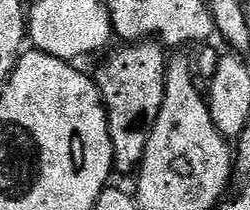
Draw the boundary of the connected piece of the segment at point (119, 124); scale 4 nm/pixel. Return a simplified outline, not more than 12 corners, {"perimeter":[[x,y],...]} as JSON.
{"perimeter":[[111,49],[96,81],[114,170],[142,165],[164,104],[168,50]]}

